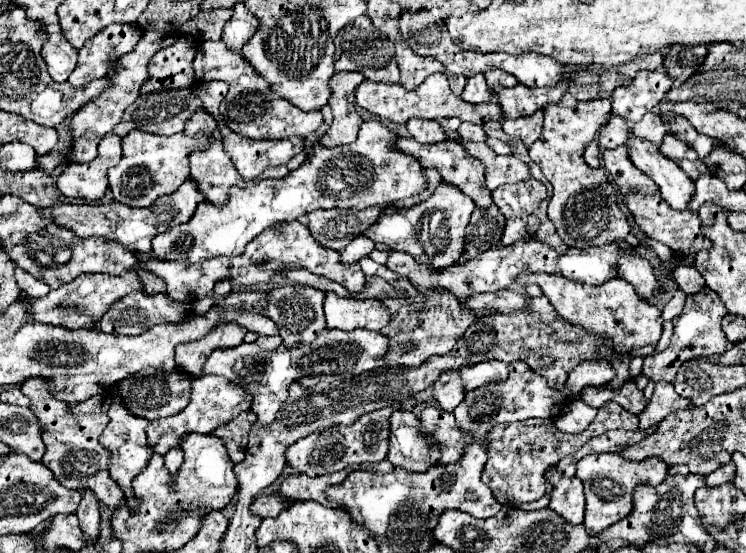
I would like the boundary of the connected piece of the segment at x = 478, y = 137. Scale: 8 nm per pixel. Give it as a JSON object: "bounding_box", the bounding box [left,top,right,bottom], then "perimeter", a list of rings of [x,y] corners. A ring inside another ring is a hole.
{"bounding_box":[458,122,486,142],"perimeter":[[[462,122],[458,132],[460,132],[462,140],[468,140],[468,142],[484,142],[486,140],[484,128],[478,124],[472,124],[472,122]]]}

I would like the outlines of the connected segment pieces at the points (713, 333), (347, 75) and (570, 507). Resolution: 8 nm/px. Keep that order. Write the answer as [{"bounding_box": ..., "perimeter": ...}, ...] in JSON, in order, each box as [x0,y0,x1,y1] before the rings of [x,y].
[{"bounding_box":[642,288,726,382],"perimeter":[[[702,288],[702,292],[694,294],[694,296],[700,296],[700,300],[690,300],[688,298],[688,304],[684,306],[684,314],[680,314],[678,318],[674,318],[674,334],[672,334],[672,340],[668,344],[666,350],[662,352],[656,352],[652,356],[646,356],[644,358],[644,370],[642,374],[654,382],[658,380],[666,380],[666,382],[672,382],[678,368],[686,362],[686,360],[692,360],[692,358],[706,358],[706,356],[712,356],[712,354],[724,354],[726,352],[726,336],[722,332],[722,326],[720,326],[720,320],[726,316],[726,308],[720,300],[720,296],[716,292],[710,292],[710,288]]]},{"bounding_box":[318,72,364,148],"perimeter":[[[336,72],[332,76],[332,80],[330,80],[332,96],[330,96],[328,104],[334,112],[334,122],[332,122],[330,130],[318,140],[320,146],[336,148],[336,146],[356,142],[362,118],[356,112],[354,90],[362,80],[364,80],[364,76],[360,72]]]},{"bounding_box":[546,466,584,524],"perimeter":[[[556,466],[546,470],[546,480],[552,484],[550,506],[570,524],[582,524],[584,520],[584,488],[578,478],[562,476]]]}]

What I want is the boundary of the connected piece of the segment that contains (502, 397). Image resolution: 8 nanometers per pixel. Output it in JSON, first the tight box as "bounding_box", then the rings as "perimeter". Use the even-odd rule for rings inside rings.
{"bounding_box":[454,362,568,438],"perimeter":[[[512,362],[510,376],[504,382],[484,384],[468,392],[466,398],[454,410],[454,416],[456,416],[458,426],[464,432],[470,432],[476,438],[484,438],[494,424],[501,422],[522,421],[526,418],[544,418],[544,420],[556,418],[562,412],[566,402],[568,402],[566,396],[562,392],[552,390],[542,376],[538,376],[536,372],[528,368],[528,364]]]}

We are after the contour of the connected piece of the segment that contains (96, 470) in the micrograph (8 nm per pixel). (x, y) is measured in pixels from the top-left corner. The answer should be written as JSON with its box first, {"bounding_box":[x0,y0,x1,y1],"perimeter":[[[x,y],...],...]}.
{"bounding_box":[20,380,124,508],"perimeter":[[[26,380],[20,390],[30,398],[30,408],[38,416],[40,424],[46,428],[44,430],[44,444],[46,444],[46,454],[42,458],[42,464],[52,470],[56,480],[66,486],[66,488],[90,488],[100,502],[104,502],[110,508],[122,506],[124,492],[118,488],[118,484],[110,478],[108,474],[108,462],[110,462],[110,452],[100,446],[98,436],[110,422],[108,418],[108,408],[110,408],[110,398],[104,394],[96,394],[90,398],[90,402],[80,402],[80,404],[64,404],[60,400],[54,400],[48,392],[48,382],[46,380]]]}

